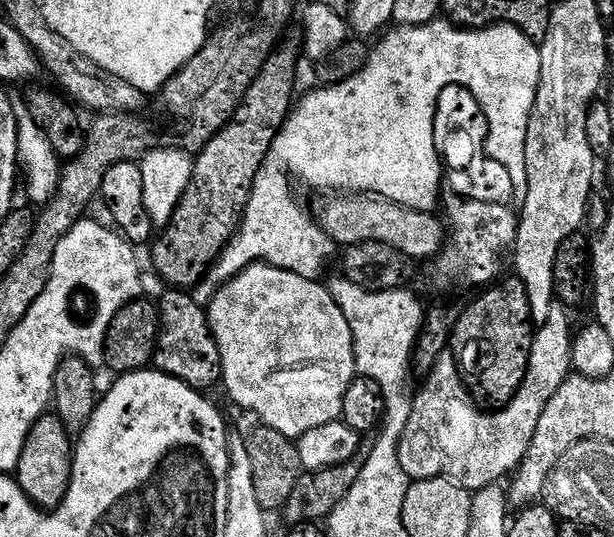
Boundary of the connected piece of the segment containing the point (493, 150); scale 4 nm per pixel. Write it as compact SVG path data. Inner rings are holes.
M497 22L473 30L475 28L465 28L463 31L463 122L471 125L480 121L481 114L490 112L486 117L487 139L485 149L488 157L495 161L506 163L511 149L510 163L516 166L522 165L524 160L524 144L527 142L528 120L531 119L532 108L538 96L539 87L542 85L542 77L535 74L535 78L527 78L527 46L536 46L536 41L532 40L522 29L511 23Z

